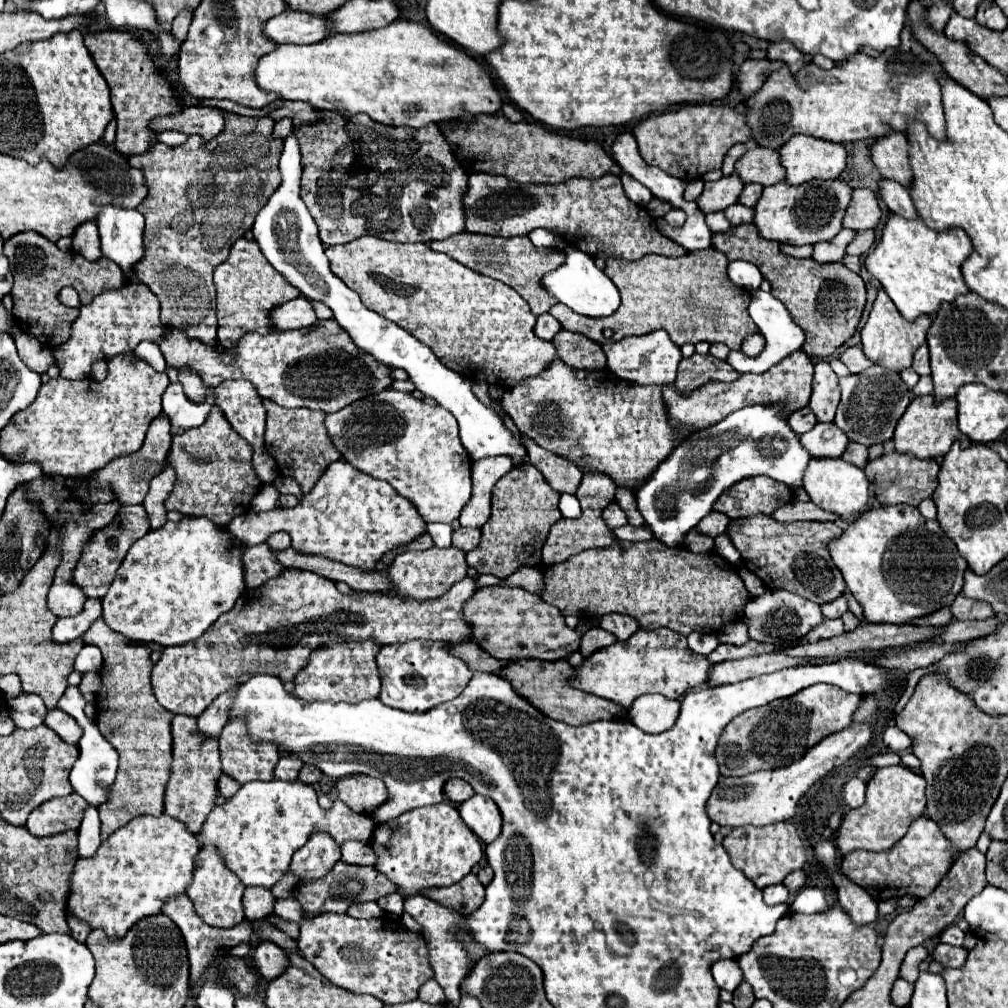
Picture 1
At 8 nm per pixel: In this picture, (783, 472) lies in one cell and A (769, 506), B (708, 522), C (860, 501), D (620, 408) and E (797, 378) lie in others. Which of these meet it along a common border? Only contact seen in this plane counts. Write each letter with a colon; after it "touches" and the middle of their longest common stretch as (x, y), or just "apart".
A: touches (767, 476)
B: touches (702, 518)
C: touches (803, 472)
D: touches (661, 462)
E: touches (742, 408)

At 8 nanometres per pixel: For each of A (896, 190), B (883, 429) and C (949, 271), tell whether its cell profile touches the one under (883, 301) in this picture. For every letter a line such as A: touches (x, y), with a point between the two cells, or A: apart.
A: apart
B: touches (886, 368)
C: touches (900, 312)

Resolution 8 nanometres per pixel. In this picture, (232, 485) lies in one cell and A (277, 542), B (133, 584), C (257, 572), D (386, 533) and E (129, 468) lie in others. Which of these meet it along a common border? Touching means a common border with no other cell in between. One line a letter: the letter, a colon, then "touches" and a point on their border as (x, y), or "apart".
A: apart
B: touches (208, 519)
C: apart
D: touches (236, 516)
E: touches (169, 449)

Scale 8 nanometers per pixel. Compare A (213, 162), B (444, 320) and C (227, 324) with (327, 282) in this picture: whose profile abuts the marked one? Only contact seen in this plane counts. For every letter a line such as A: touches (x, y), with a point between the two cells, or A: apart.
A: touches (275, 189)
B: touches (391, 321)
C: touches (274, 268)

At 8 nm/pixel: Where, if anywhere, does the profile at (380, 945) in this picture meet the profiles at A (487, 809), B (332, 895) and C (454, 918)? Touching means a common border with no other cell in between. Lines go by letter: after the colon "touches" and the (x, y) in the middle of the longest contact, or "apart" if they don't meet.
A: apart
B: touches (332, 912)
C: touches (428, 954)

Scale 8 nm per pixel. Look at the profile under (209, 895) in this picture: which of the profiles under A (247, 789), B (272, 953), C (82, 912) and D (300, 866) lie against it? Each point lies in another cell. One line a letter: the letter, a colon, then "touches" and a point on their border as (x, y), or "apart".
A: touches (225, 862)
B: apart
C: touches (193, 868)
D: apart

